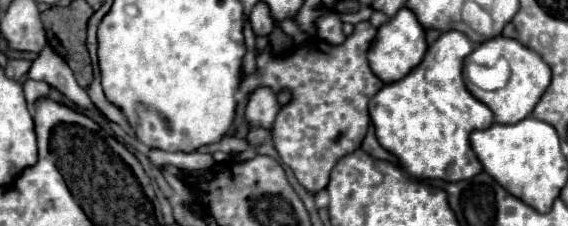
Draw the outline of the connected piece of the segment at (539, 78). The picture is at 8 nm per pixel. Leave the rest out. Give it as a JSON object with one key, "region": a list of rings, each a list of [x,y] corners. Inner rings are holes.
{"region":[[[502,35],[500,37],[494,37],[494,39],[488,39],[482,45],[478,45],[468,55],[468,61],[474,61],[474,63],[480,63],[480,65],[490,65],[490,63],[496,63],[496,59],[500,59],[500,57],[504,57],[510,63],[510,71],[512,71],[510,73],[510,81],[508,81],[508,85],[504,89],[484,91],[484,89],[476,87],[470,81],[466,81],[466,89],[478,101],[482,101],[486,107],[490,107],[490,111],[494,113],[494,121],[496,123],[504,123],[504,125],[506,123],[518,123],[518,121],[526,119],[532,113],[532,109],[540,101],[542,93],[550,85],[550,67],[542,61],[542,57],[538,57],[538,53],[534,53],[528,47],[524,47],[516,39],[508,39],[508,37],[502,37]]]}

